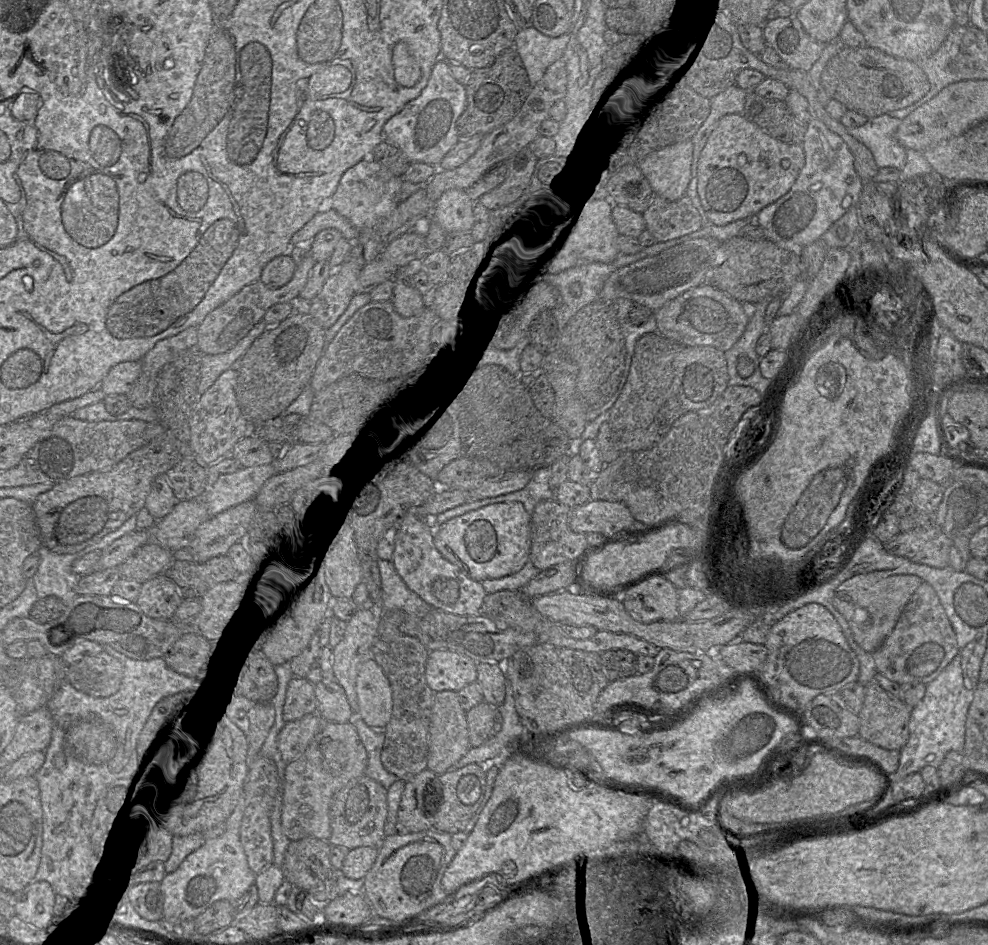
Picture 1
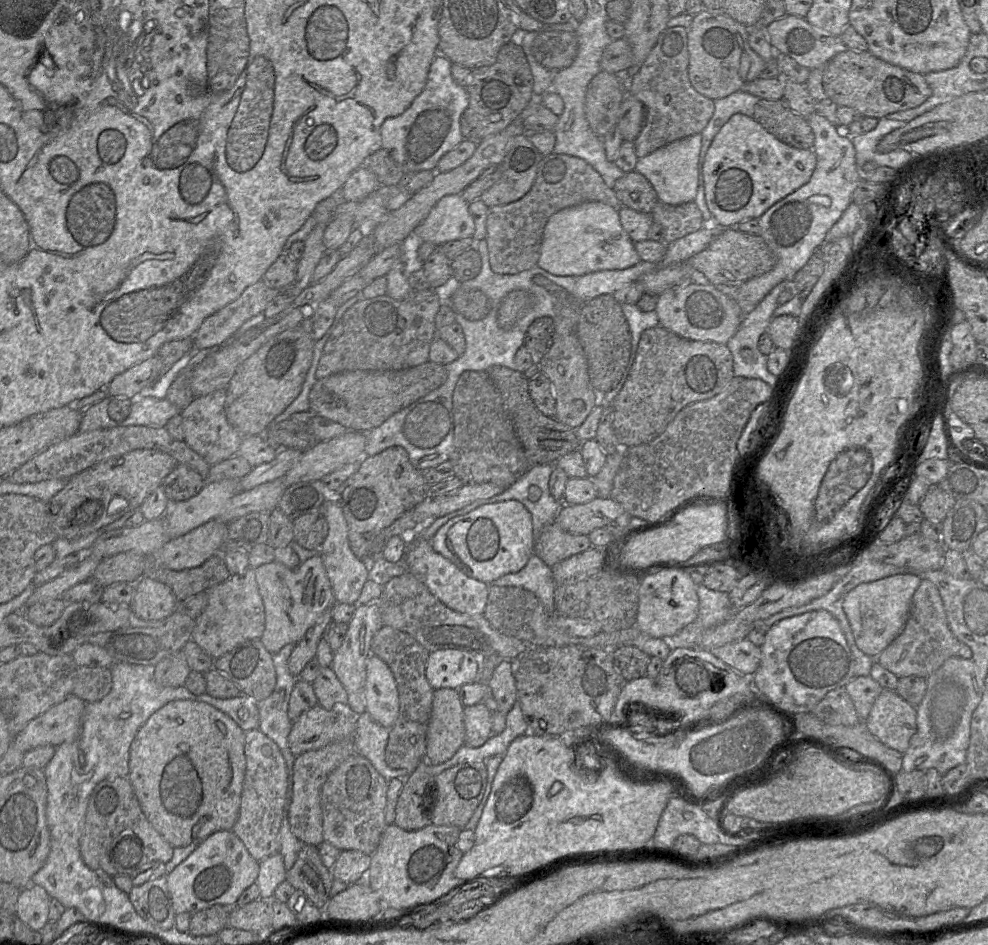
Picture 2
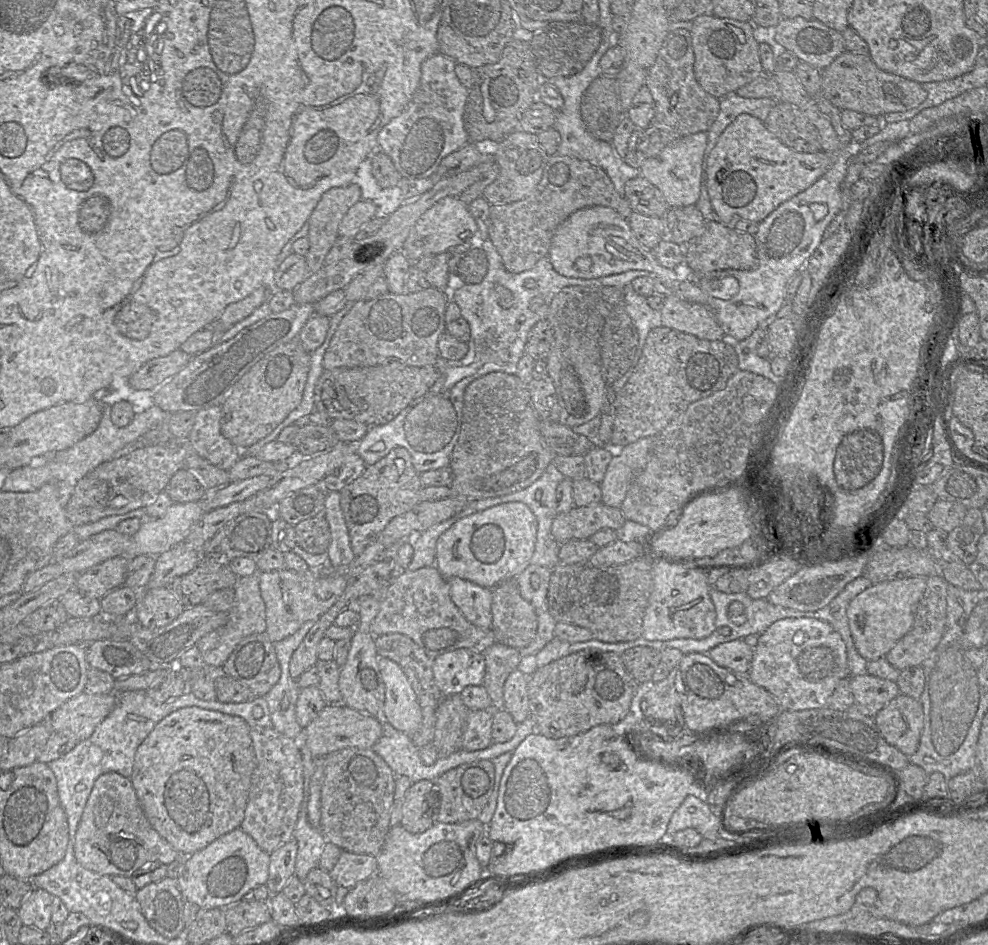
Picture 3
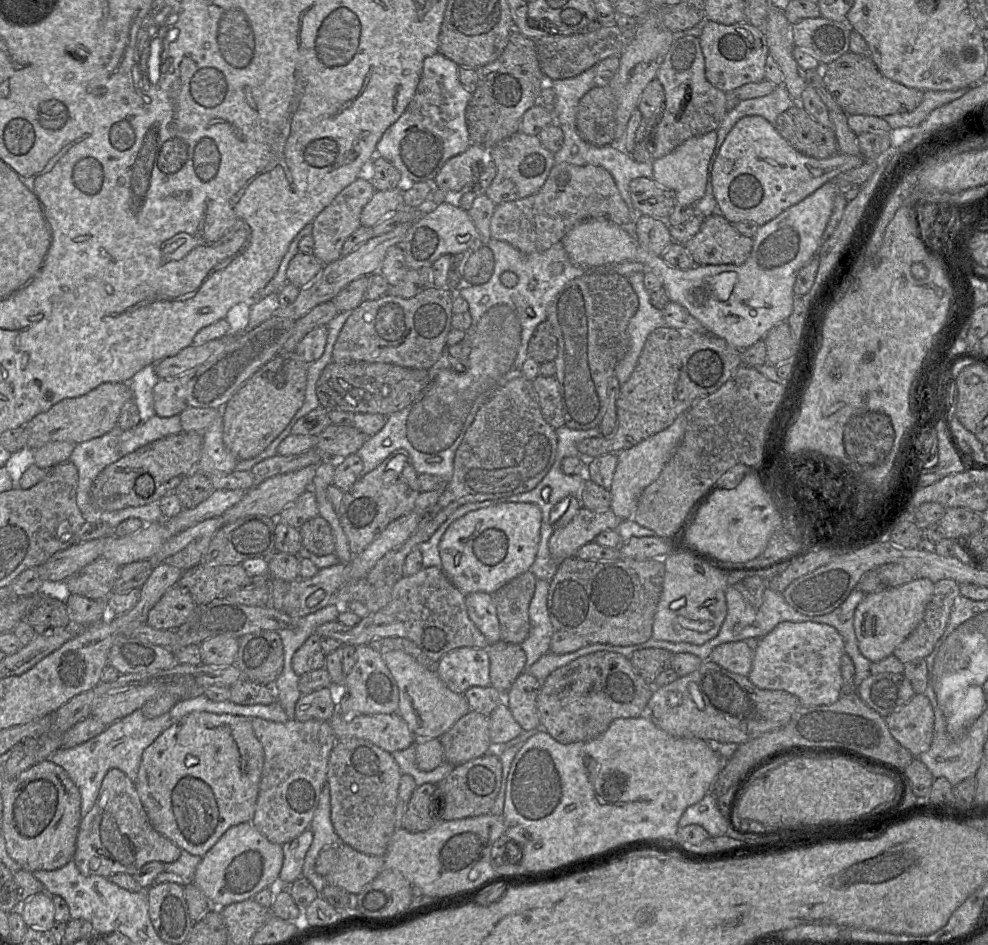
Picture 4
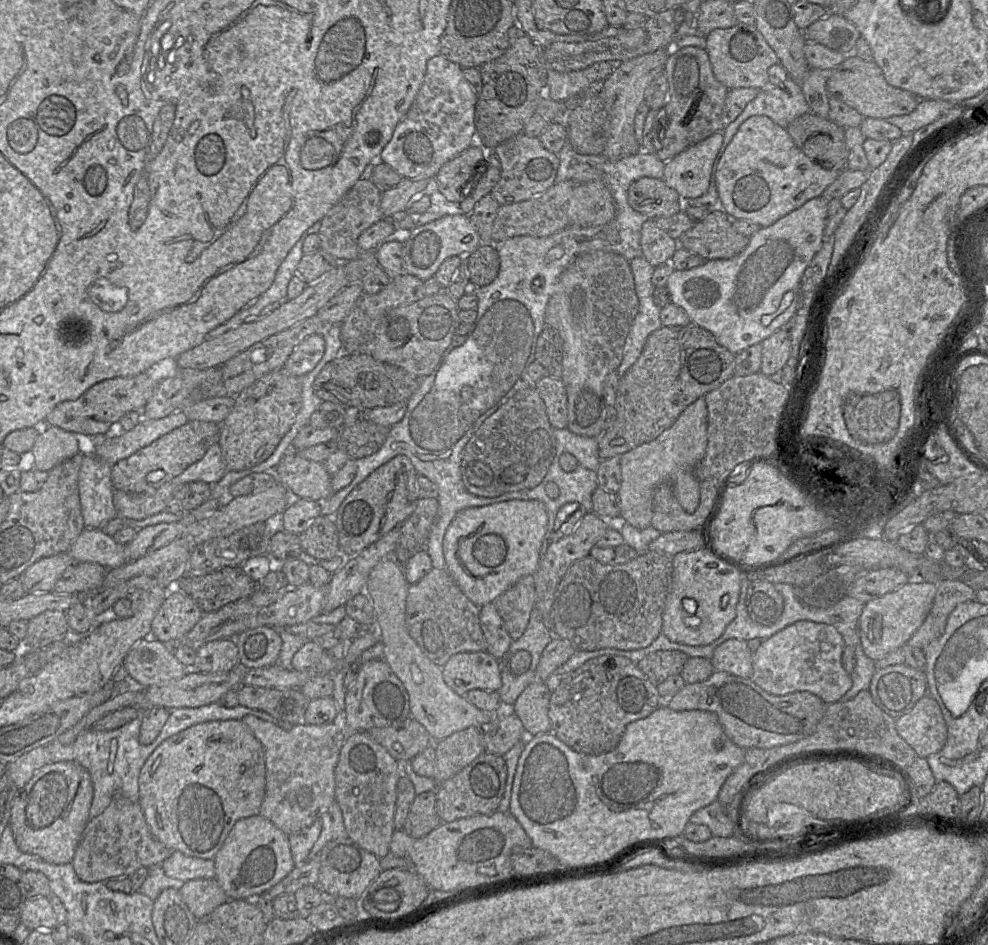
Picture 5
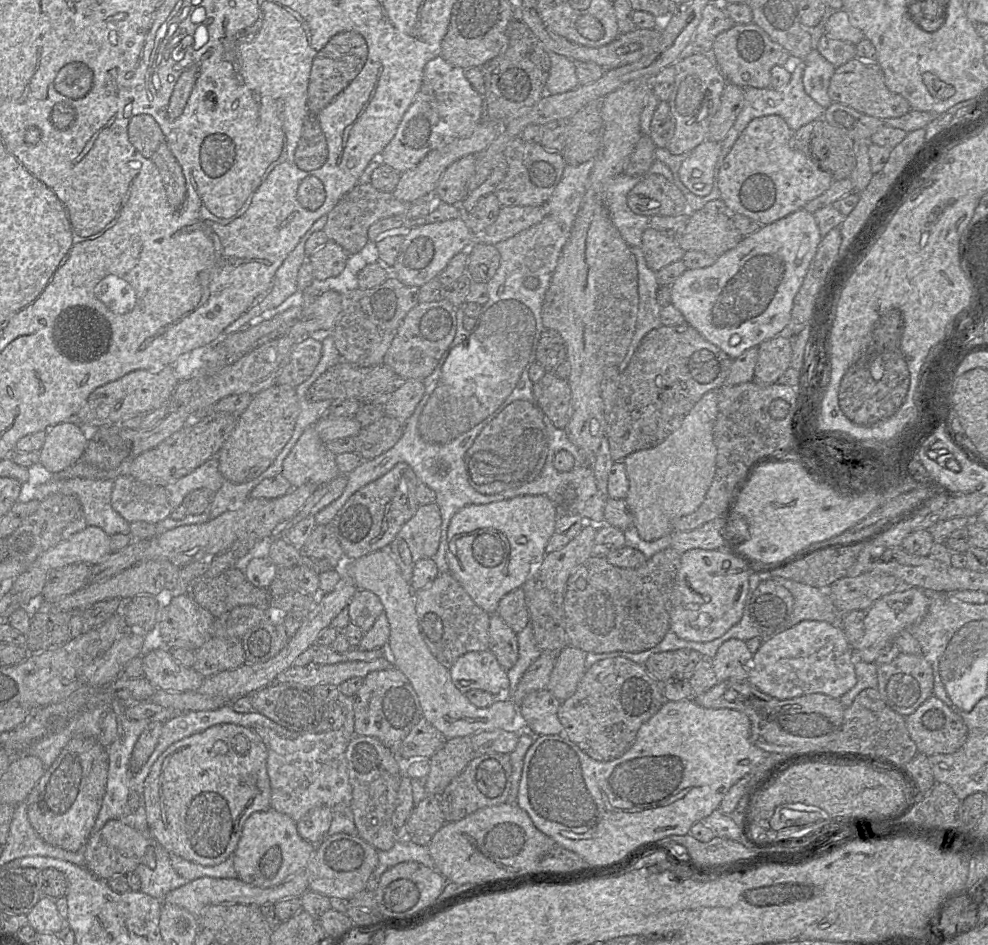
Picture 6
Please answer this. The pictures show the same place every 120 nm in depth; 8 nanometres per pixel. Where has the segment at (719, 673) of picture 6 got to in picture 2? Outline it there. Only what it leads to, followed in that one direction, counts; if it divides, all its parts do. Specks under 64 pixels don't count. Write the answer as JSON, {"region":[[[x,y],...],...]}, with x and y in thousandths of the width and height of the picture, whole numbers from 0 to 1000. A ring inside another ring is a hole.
{"region":[[[753,675],[720,690],[748,713],[762,715],[769,704],[770,686]]]}

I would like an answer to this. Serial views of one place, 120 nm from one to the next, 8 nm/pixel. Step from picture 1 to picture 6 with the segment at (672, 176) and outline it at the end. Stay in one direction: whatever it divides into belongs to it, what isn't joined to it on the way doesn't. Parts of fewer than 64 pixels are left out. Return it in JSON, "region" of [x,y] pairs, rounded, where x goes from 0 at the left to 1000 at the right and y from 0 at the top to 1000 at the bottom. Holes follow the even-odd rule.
{"region":[[[715,147],[691,170],[687,188],[701,205],[716,207],[720,203],[723,178],[729,161],[730,150]]]}

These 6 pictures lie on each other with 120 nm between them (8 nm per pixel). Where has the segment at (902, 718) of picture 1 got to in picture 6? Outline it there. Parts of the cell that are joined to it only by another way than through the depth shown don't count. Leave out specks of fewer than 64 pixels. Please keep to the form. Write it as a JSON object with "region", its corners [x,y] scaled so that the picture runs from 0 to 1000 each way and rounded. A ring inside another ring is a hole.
{"region":[[[945,735],[916,759],[916,765],[929,797],[939,801],[966,797],[979,781],[979,769],[973,758]]]}

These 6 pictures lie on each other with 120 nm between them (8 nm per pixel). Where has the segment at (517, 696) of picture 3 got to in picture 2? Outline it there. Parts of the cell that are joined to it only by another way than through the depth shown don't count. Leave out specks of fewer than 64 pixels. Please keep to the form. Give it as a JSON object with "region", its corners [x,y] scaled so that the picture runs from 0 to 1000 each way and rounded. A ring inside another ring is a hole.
{"region":[[[509,698],[499,710],[495,721],[495,734],[502,741],[505,752],[513,756],[523,741],[520,699]]]}

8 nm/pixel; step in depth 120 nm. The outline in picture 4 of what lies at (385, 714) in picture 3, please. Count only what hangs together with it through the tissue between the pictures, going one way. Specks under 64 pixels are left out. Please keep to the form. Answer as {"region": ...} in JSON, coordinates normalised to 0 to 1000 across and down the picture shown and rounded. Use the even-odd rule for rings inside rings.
{"region":[[[405,688],[387,693],[404,731],[402,756],[412,765],[422,783],[445,782],[468,758],[477,750],[469,734],[456,731],[439,708],[424,703],[417,694]]]}

